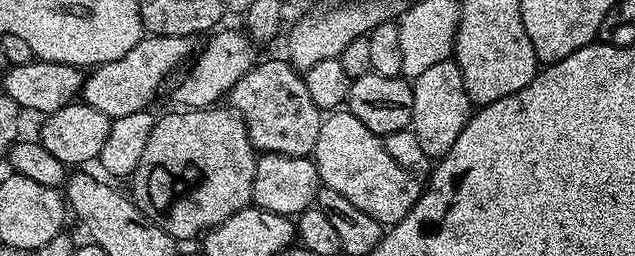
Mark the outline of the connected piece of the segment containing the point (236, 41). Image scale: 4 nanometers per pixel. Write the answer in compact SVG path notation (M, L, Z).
M237 29L238 31L223 30L213 33L207 39L209 42L205 44L204 51L201 49L191 59L190 65L187 67L189 70L185 72L184 79L177 84L172 98L181 107L215 107L219 103L216 101L219 98L221 101L228 91L234 88L234 84L238 84L238 80L242 80L242 76L246 76L246 72L256 65L258 61L258 55L256 55L257 47L247 33L241 32L239 29Z

